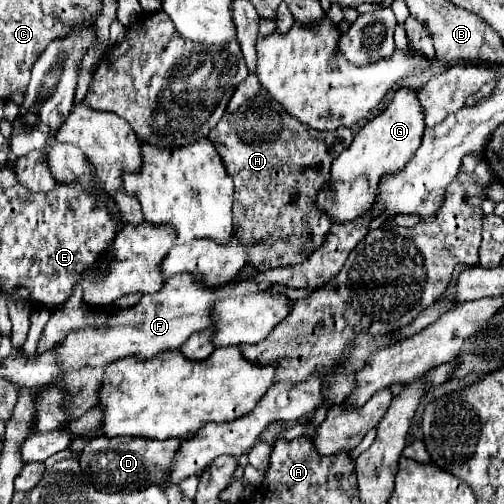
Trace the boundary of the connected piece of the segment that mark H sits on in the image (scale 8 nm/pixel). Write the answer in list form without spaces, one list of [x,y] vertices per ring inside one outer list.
[[[248,75],[240,83],[240,87],[236,87],[236,93],[228,103],[228,109],[224,111],[224,117],[208,135],[216,151],[224,159],[226,171],[232,175],[236,185],[234,235],[244,239],[258,239],[258,245],[250,251],[250,265],[254,265],[258,271],[266,271],[270,267],[280,265],[298,265],[324,243],[324,237],[330,231],[332,221],[328,221],[328,217],[324,217],[324,213],[316,209],[316,193],[320,193],[320,189],[328,189],[330,165],[342,151],[342,145],[334,145],[330,135],[332,133],[310,129],[298,123],[296,119],[288,117],[282,105],[272,101],[272,97],[260,87],[254,75]]]

